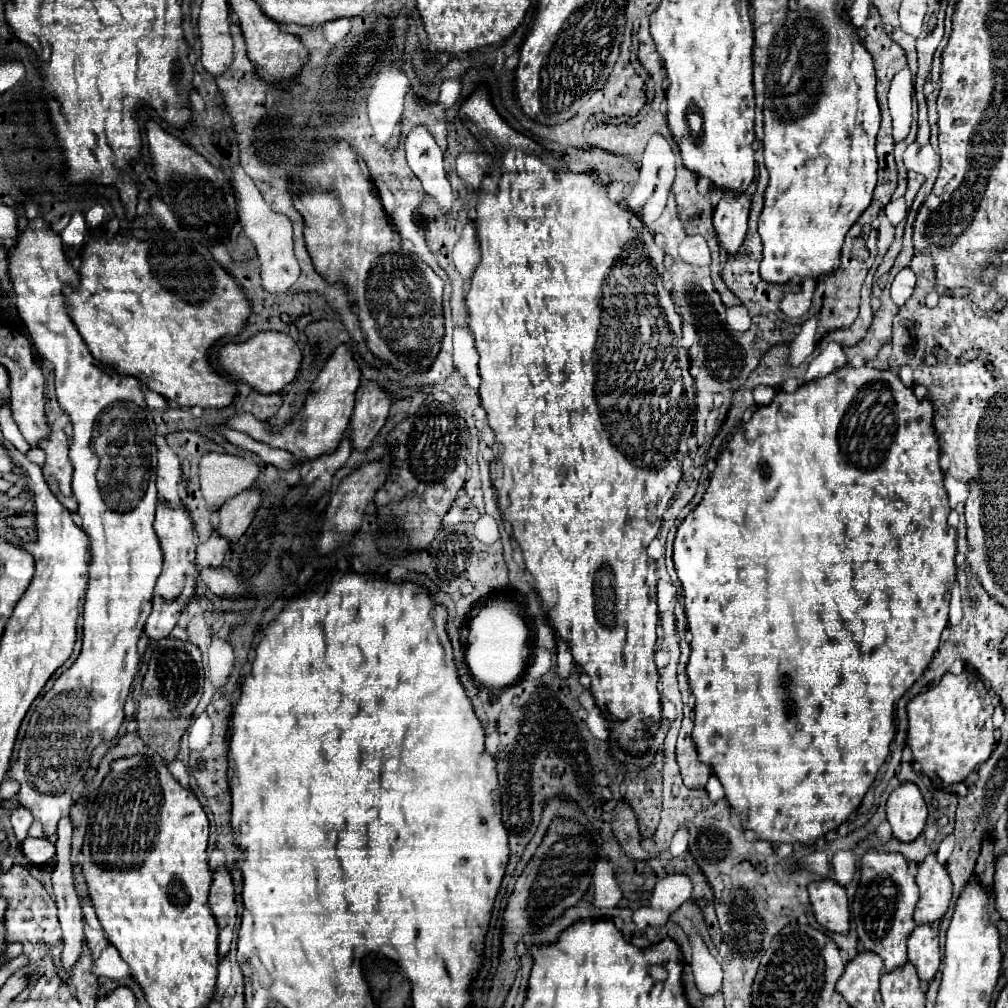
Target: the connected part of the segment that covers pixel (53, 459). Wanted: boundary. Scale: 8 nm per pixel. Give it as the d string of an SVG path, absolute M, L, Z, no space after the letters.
M52 430L44 440L40 440L38 448L46 452L46 464L42 470L60 482L64 496L72 496L72 462L68 458L66 434L62 430Z

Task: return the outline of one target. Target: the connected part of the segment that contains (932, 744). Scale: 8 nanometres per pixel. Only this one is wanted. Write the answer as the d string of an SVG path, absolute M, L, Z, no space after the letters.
M948 672L936 686L928 688L928 692L922 692L916 698L912 698L906 710L908 710L908 746L912 750L914 760L920 764L922 772L932 780L934 786L946 788L950 784L964 782L970 776L970 772L974 772L982 762L990 758L994 742L996 742L994 724L992 724L994 706L980 676L970 674L970 672L962 672L954 676Z

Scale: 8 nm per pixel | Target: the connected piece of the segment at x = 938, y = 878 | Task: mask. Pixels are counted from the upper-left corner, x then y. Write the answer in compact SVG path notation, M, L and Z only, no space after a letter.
M928 856L924 864L918 866L916 884L920 888L920 900L914 912L916 924L940 922L952 900L952 882L936 856Z

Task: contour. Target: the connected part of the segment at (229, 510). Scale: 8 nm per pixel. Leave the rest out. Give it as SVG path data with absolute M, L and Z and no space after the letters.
M248 488L246 492L240 492L232 500L224 502L218 512L218 534L230 542L236 542L250 526L260 502L262 496L256 488Z

